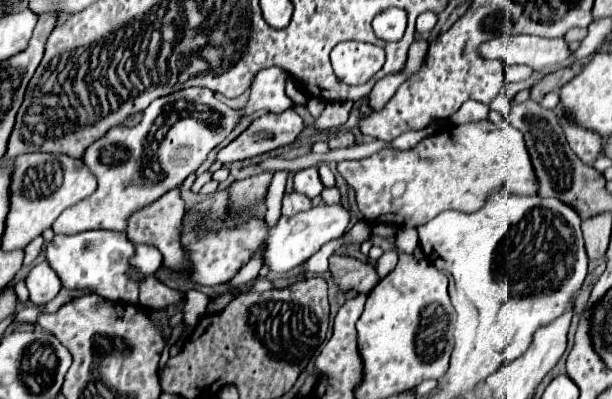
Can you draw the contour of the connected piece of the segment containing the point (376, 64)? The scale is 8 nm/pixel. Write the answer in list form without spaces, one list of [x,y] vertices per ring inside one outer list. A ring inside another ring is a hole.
[[[339,42],[331,50],[335,76],[345,84],[365,84],[385,64],[385,50],[367,42]],[[363,48],[363,52],[361,52]]]

